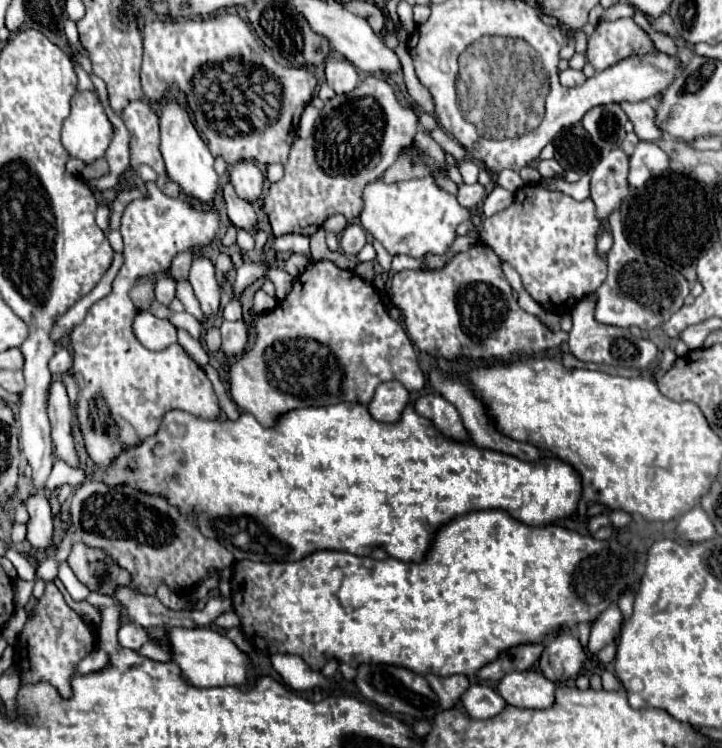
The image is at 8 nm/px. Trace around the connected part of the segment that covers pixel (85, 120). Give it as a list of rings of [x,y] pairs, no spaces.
[[[76,91],[72,97],[72,111],[68,119],[64,121],[64,129],[62,129],[62,145],[66,147],[66,151],[72,157],[82,159],[84,163],[92,163],[98,157],[104,157],[104,151],[108,149],[112,141],[112,133],[114,133],[114,127],[104,111],[104,105],[98,99],[98,93],[96,91]]]

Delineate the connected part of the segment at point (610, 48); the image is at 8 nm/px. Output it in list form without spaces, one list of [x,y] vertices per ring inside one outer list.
[[[630,17],[618,21],[600,21],[594,33],[588,37],[586,59],[596,69],[608,69],[610,65],[630,57],[630,53],[650,53],[654,43]]]

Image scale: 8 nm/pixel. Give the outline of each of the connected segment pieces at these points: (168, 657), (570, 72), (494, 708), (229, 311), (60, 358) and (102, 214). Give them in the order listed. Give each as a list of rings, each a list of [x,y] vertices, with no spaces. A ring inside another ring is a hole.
[[[158,625],[158,627],[150,627],[146,629],[148,633],[148,643],[144,643],[136,653],[142,657],[148,657],[152,661],[172,661],[172,647],[168,643],[168,627],[166,625]]]
[[[566,69],[559,74],[560,83],[566,87],[578,87],[586,81],[584,73],[582,71],[576,71],[576,69]]]
[[[474,683],[468,687],[468,691],[462,695],[462,705],[468,711],[472,719],[490,719],[506,709],[506,701],[502,695],[486,685]]]
[[[236,299],[228,301],[228,305],[224,307],[222,317],[224,317],[226,321],[238,321],[238,319],[242,319],[242,307],[240,307],[240,303],[238,303]]]
[[[68,349],[56,351],[56,355],[54,355],[54,357],[50,359],[50,363],[48,363],[48,369],[50,369],[52,375],[66,373],[66,371],[70,371],[70,367],[72,367],[72,357],[70,357]]]
[[[98,199],[98,209],[96,209],[96,223],[98,223],[98,227],[100,227],[104,233],[108,233],[108,231],[110,231],[110,229],[108,229],[108,215],[110,215],[108,203],[106,203],[106,201],[102,201],[102,199]]]

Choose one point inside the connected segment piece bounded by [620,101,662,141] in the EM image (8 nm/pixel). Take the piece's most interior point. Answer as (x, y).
(641, 114)

